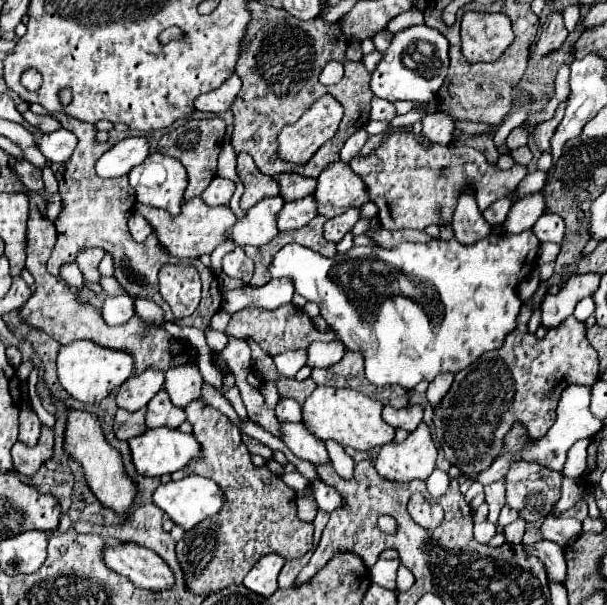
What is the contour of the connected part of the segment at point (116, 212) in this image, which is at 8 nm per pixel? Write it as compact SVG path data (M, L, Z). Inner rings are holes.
M61 113L51 114L56 117L63 129L69 130L77 136L79 144L75 148L75 154L63 164L63 174L59 178L59 192L65 200L65 208L57 220L57 244L53 248L53 254L47 262L47 270L53 276L59 276L59 268L67 262L75 262L75 256L81 248L97 246L103 248L107 254L113 256L115 266L115 280L119 286L131 296L131 298L147 298L159 304L165 312L165 322L177 322L173 314L169 312L167 304L161 300L159 294L159 268L163 264L177 262L173 260L157 242L155 232L143 242L135 242L127 230L128 212L135 204L135 192L129 185L128 176L103 180L95 174L95 160L101 156L101 152L107 152L113 144L99 144L95 140L97 128L93 124L85 124L70 116L63 116ZM127 278L127 280L123 280Z

